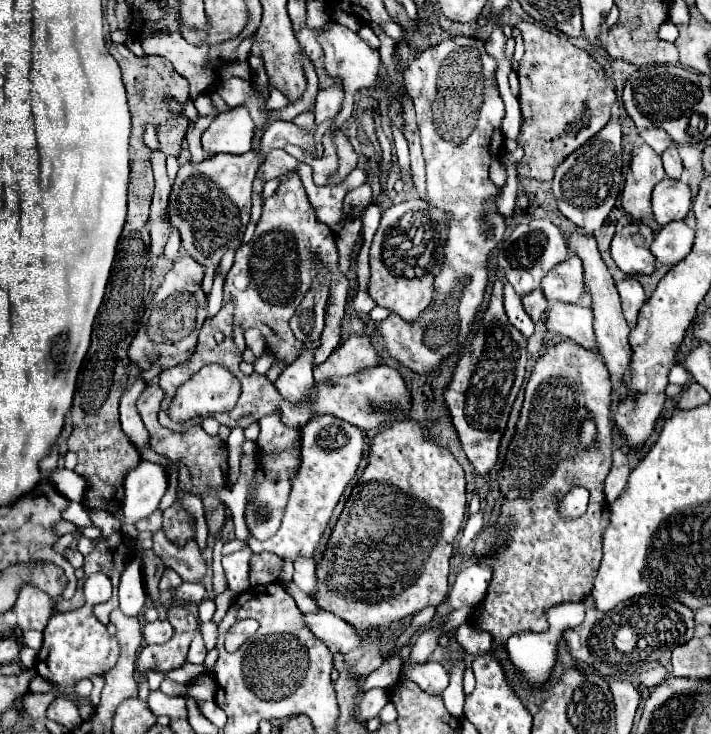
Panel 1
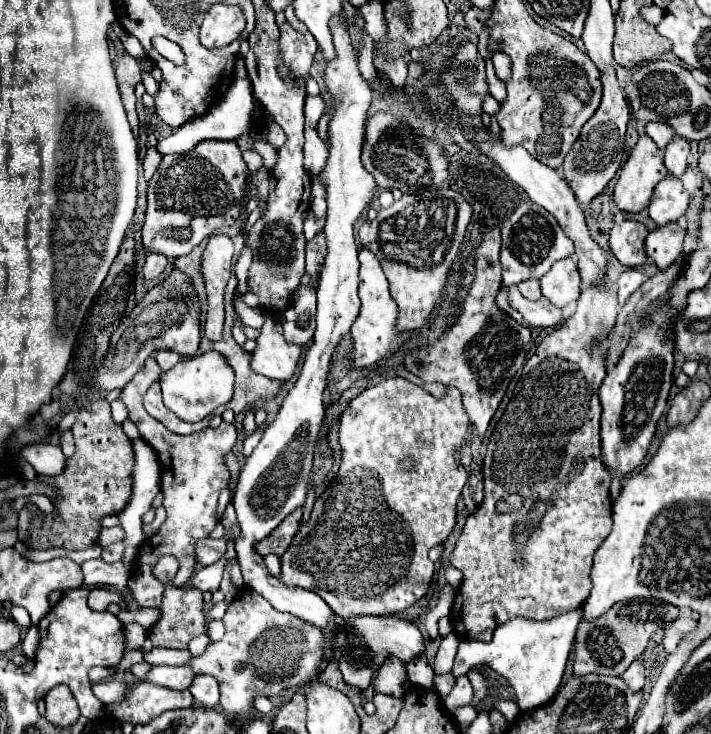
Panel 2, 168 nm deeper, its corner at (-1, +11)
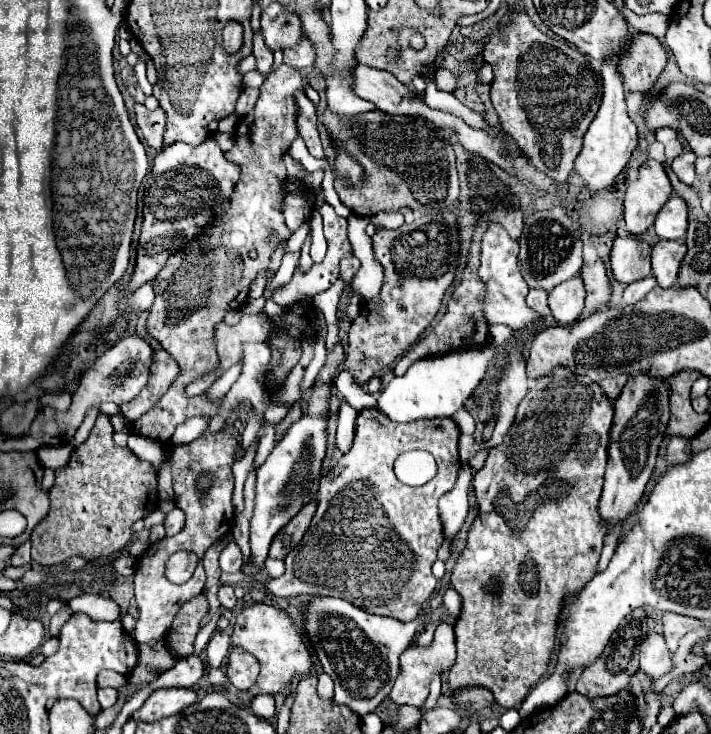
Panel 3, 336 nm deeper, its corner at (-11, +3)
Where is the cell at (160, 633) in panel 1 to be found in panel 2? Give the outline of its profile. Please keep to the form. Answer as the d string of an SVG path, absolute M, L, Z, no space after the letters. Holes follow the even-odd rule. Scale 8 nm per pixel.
M141 608L141 610L137 610L137 612L121 610L117 616L119 616L119 620L121 620L123 624L127 624L127 622L137 622L137 624L141 624L145 630L149 630L149 628L153 628L153 624L157 624L157 620L161 618L161 612L159 612L159 608Z

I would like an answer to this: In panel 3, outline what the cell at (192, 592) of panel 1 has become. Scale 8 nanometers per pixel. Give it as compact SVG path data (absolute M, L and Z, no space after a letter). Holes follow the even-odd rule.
M221 586L219 588L219 602L221 602L221 606L225 606L229 610L233 610L237 606L237 598L235 598L231 586Z

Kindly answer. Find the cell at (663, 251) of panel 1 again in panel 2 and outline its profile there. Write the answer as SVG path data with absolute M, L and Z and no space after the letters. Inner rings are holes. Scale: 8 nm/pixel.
M677 222L659 226L645 238L645 252L663 270L683 254L683 238L685 230Z

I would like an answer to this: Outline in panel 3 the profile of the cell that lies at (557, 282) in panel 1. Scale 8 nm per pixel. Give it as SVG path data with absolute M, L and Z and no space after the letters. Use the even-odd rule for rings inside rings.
M579 276L559 284L549 294L551 316L563 326L575 324L583 312L583 306L585 306L585 286Z

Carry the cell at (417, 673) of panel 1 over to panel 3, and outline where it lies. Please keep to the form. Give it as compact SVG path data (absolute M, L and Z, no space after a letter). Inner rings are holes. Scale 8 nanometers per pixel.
M313 596L303 608L305 636L315 650L323 672L335 682L337 704L343 704L355 714L365 716L373 712L383 698L389 696L393 682L397 678L399 656L411 646L417 624L399 622L383 616L373 616L347 600L331 596Z

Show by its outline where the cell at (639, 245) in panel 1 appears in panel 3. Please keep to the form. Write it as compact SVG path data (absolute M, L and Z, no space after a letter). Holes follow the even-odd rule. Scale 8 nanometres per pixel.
M625 236L625 238L615 238L613 248L611 248L611 272L617 282L631 284L639 278L645 278L651 274L651 246Z

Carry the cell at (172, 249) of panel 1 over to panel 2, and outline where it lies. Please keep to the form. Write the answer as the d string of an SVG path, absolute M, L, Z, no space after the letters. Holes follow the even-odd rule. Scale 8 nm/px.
M157 252L149 254L149 256L147 256L147 262L145 262L145 268L143 268L145 280L157 278L165 268L167 268L167 258L165 258L165 256L161 256L161 254L157 254Z

